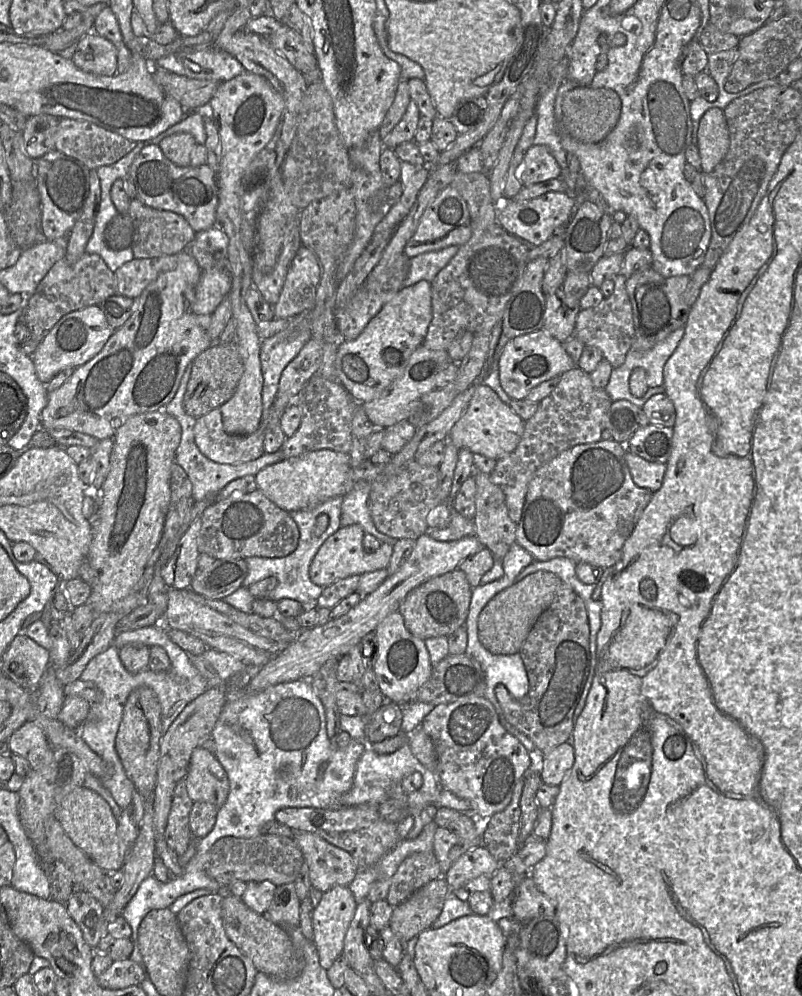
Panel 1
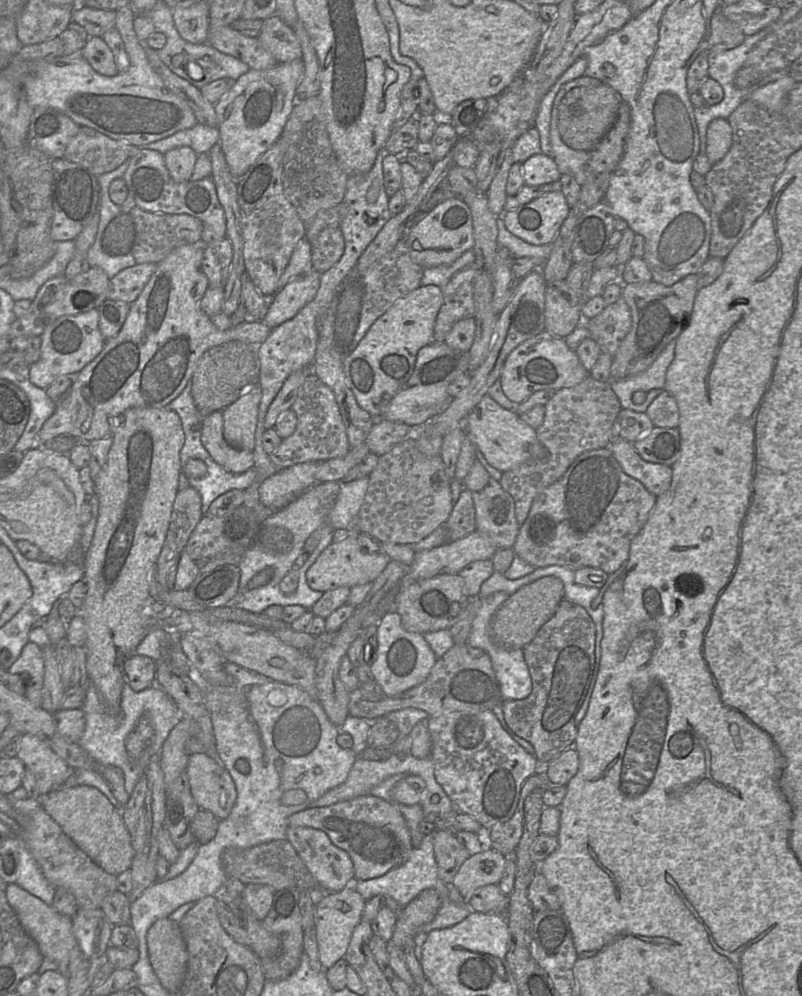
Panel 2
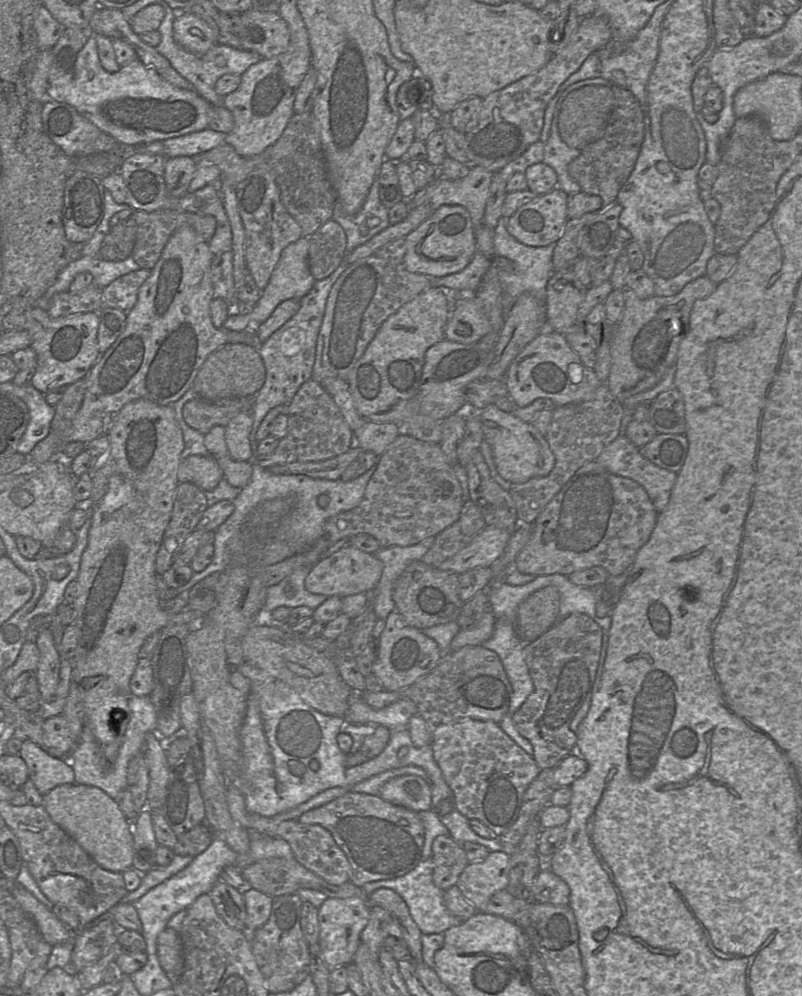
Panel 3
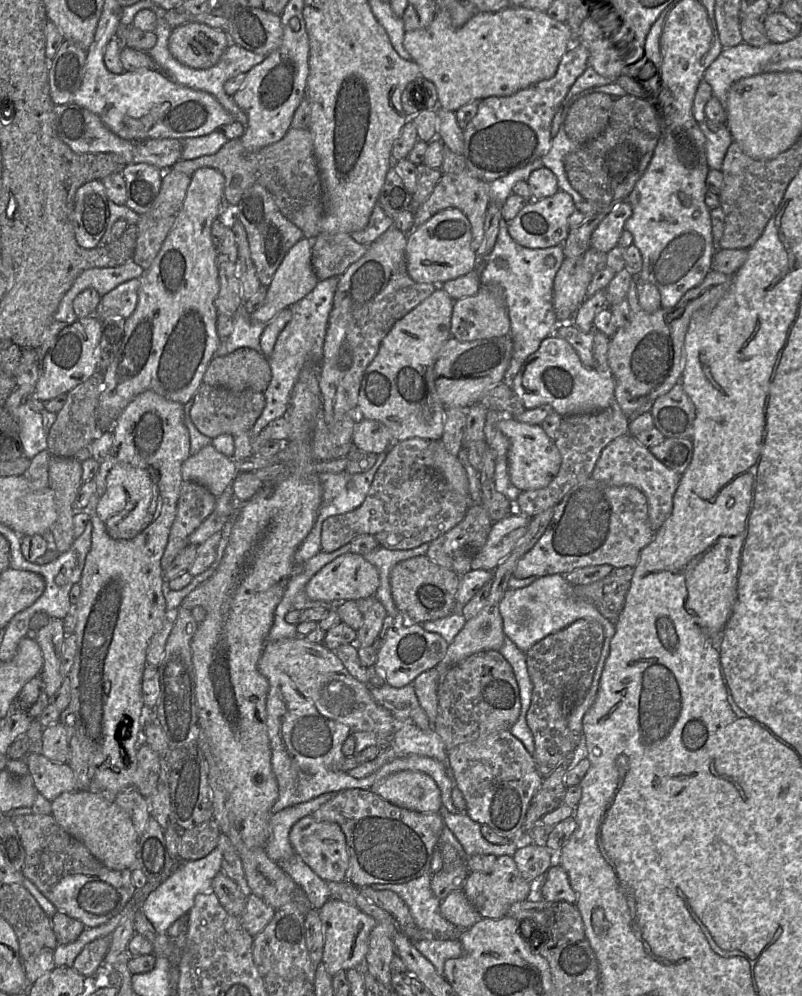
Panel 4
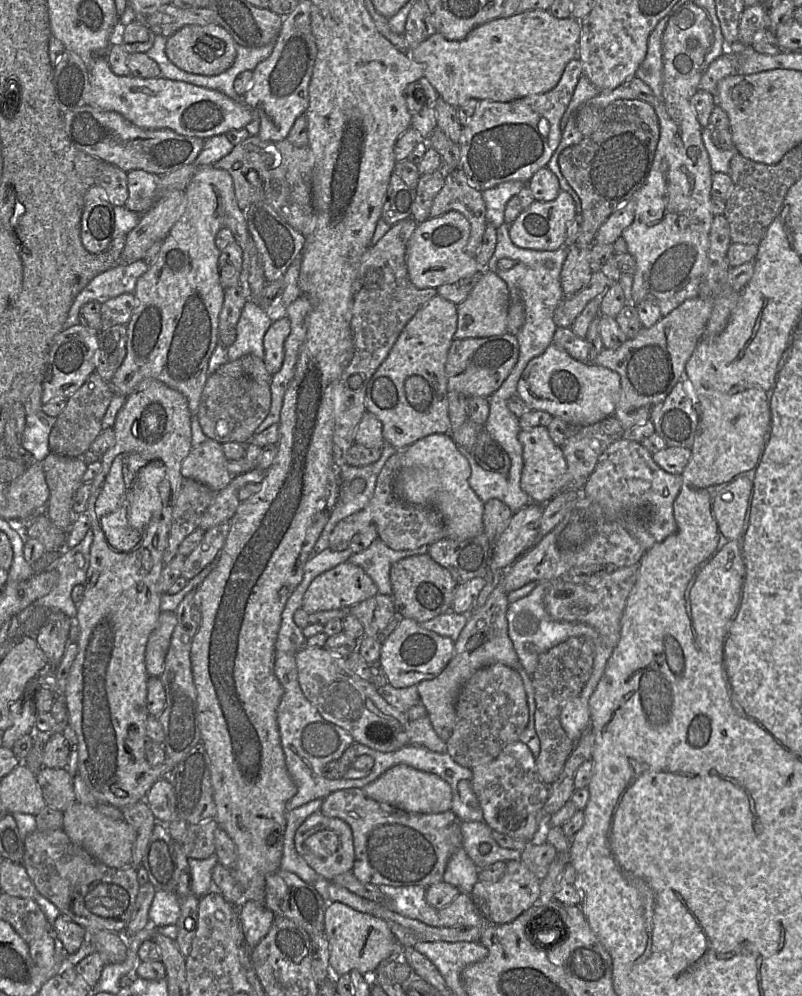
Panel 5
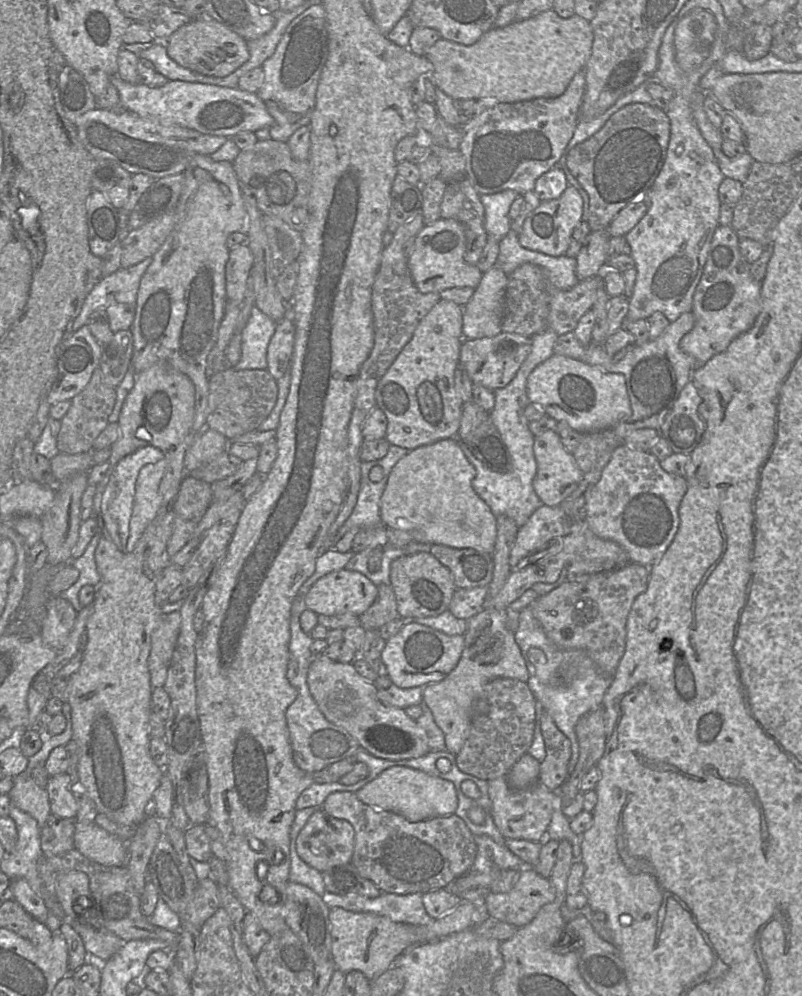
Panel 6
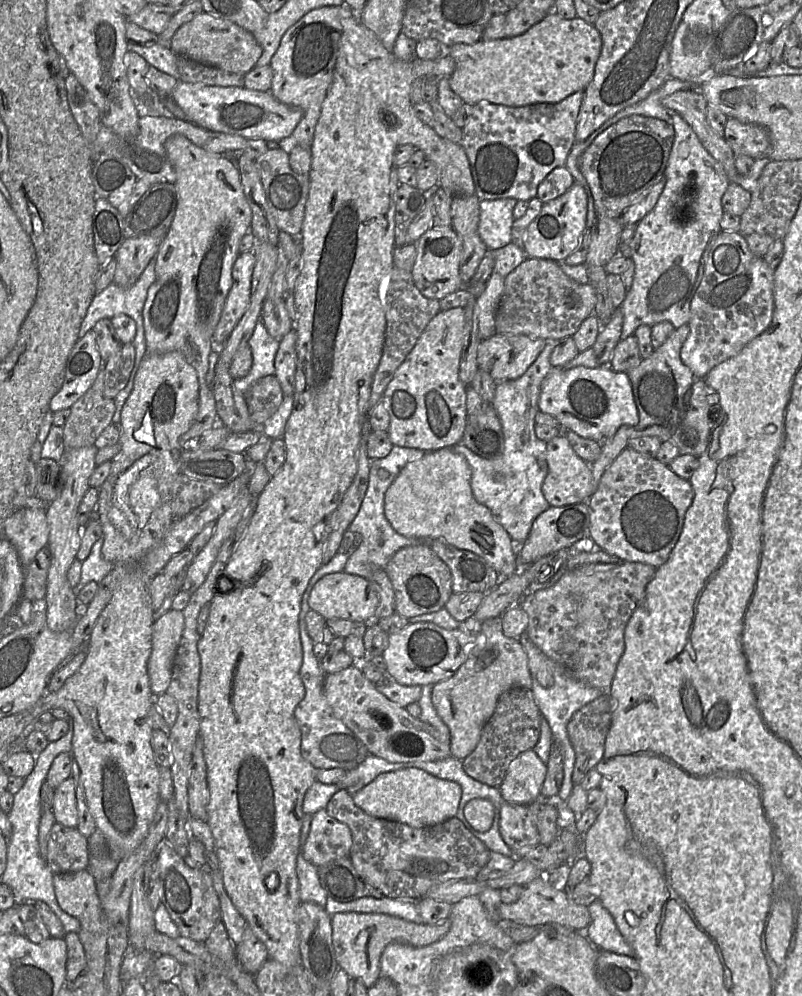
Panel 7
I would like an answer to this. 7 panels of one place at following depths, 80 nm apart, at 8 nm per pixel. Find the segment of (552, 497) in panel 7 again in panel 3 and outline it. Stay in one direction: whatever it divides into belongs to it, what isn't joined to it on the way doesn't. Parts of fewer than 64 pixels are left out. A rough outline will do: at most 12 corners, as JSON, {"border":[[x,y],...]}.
{"border":[[494,404],[479,412],[496,470],[510,483],[547,476],[555,456],[530,422]]}

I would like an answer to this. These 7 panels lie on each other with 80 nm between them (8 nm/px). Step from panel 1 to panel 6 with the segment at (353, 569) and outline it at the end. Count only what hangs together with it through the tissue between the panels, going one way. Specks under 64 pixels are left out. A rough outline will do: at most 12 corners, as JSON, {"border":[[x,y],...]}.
{"border":[[343,568],[319,578],[307,593],[316,614],[360,616],[378,587]]}

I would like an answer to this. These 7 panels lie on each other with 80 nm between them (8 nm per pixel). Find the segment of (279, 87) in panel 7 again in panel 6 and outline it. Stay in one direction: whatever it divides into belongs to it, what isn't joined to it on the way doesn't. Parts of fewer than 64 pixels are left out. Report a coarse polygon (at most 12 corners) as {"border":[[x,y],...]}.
{"border":[[312,5],[261,65],[271,140],[309,126],[329,39]]}

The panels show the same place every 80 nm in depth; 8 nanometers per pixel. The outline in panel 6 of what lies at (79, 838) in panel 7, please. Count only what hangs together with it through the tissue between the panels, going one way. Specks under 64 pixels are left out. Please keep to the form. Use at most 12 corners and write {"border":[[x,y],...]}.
{"border":[[50,814],[41,827],[44,856],[75,848],[75,821]]}

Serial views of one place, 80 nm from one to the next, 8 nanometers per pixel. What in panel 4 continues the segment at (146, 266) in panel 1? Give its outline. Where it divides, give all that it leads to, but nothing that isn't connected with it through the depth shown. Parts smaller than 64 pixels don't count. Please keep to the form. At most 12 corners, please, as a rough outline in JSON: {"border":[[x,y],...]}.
{"border":[[140,278],[101,296],[100,320],[129,318],[137,306]]}

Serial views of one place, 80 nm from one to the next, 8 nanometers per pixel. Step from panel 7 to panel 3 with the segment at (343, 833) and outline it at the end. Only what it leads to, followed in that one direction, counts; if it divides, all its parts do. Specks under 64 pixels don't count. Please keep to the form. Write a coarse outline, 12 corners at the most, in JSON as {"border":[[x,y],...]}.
{"border":[[281,822],[276,837],[294,858],[333,885],[350,881],[351,865],[318,824]]}

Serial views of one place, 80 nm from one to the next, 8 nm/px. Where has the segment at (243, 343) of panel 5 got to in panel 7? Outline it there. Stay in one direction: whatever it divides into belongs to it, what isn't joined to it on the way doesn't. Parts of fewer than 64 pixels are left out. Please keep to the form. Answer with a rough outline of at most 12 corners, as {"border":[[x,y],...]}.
{"border":[[260,319],[248,340],[253,363],[231,386],[243,397],[259,378],[274,375],[279,346]]}

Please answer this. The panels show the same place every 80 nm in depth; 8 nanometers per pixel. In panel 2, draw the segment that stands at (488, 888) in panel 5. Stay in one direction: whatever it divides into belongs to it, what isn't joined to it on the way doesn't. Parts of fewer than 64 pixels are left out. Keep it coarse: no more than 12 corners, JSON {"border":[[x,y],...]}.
{"border":[[493,849],[471,855],[451,885],[468,901],[499,883],[508,857]]}

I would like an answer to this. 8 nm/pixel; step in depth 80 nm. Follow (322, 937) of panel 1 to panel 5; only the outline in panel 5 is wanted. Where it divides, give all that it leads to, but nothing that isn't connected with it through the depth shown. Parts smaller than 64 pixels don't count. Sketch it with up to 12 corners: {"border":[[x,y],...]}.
{"border":[[326,905],[334,978],[372,977],[399,946],[384,920]]}

